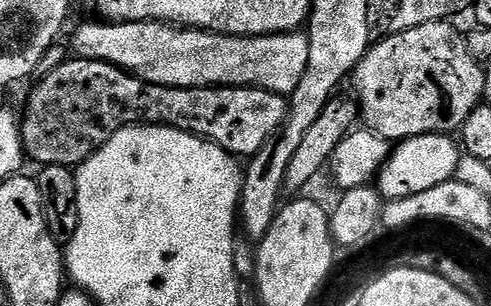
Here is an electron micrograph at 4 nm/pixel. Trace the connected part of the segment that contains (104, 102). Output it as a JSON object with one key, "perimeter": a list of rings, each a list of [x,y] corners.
{"perimeter":[[[70,58],[56,66],[52,72],[44,71],[38,77],[39,85],[27,96],[27,109],[21,116],[21,143],[28,161],[36,160],[39,166],[65,166],[78,169],[94,152],[101,150],[113,134],[123,128],[154,126],[156,128],[176,128],[217,147],[236,158],[249,158],[277,134],[277,130],[287,117],[288,97],[284,93],[267,86],[248,86],[246,88],[174,88],[150,84],[130,72],[125,72],[115,64],[103,60],[81,60]]]}

